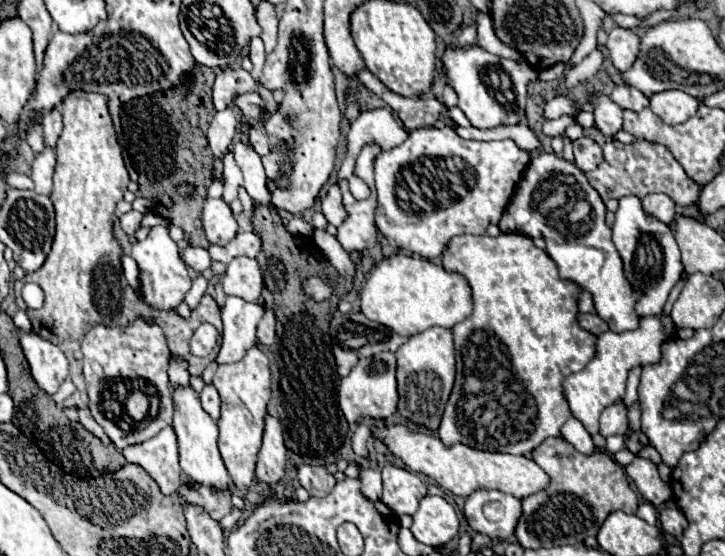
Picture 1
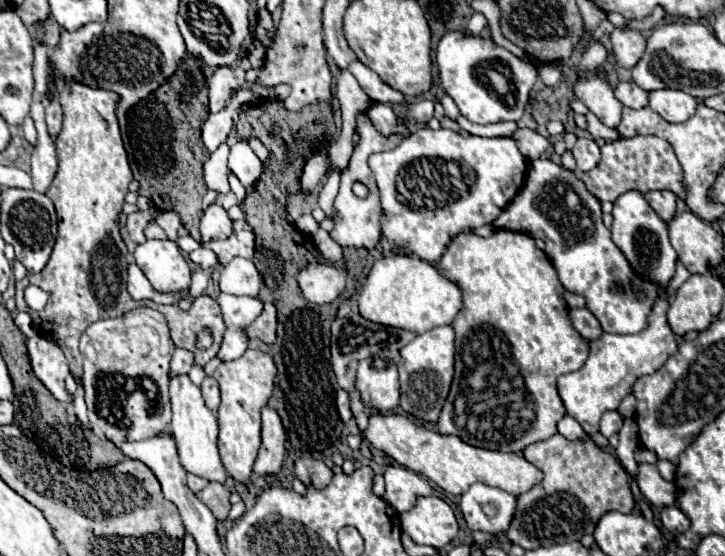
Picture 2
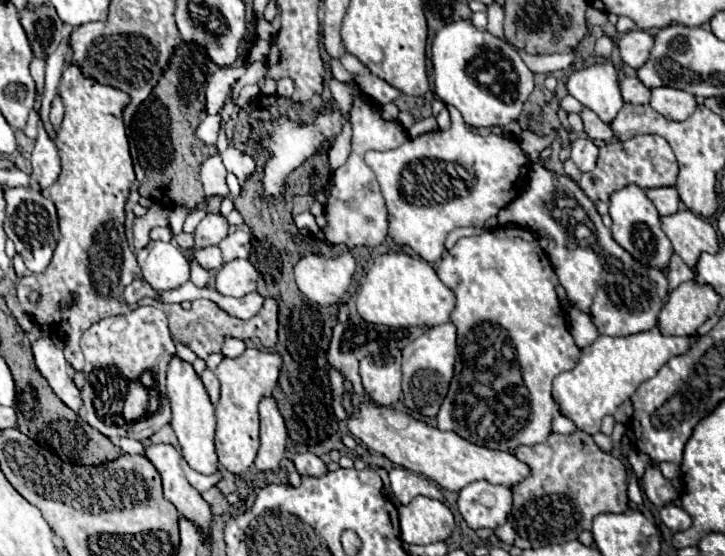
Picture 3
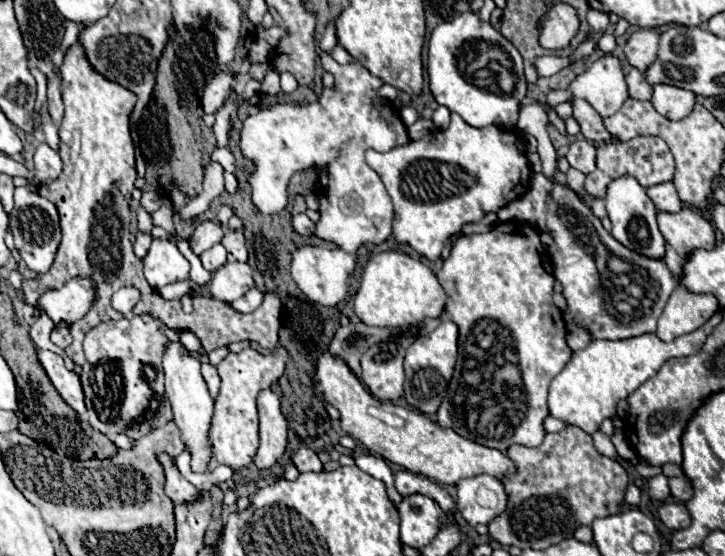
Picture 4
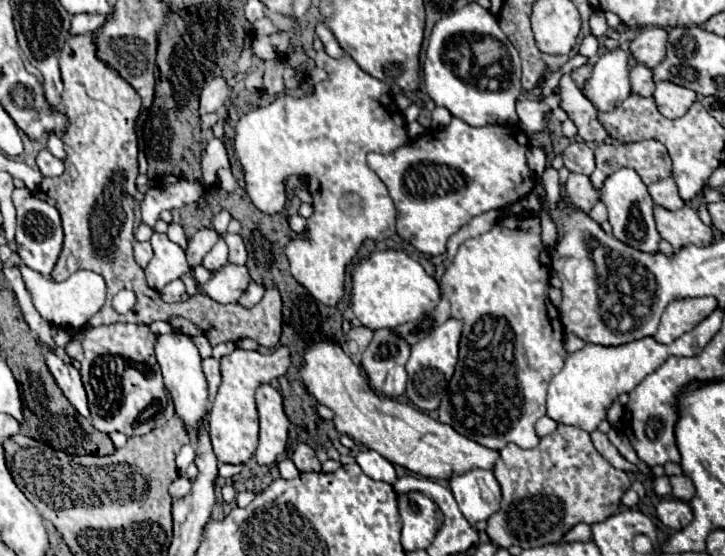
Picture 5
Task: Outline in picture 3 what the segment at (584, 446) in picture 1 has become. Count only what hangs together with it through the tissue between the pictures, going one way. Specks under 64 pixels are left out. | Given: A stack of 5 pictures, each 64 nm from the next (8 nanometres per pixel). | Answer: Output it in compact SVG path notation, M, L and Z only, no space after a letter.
M558 416L552 420L552 432L560 432L560 434L568 434L568 432L574 432L576 426L572 424L572 420L564 418L564 416Z

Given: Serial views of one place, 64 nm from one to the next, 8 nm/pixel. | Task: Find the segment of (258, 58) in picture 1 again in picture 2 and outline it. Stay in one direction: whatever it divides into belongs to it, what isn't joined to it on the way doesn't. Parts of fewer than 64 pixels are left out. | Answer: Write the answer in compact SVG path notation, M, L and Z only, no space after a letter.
M254 40L254 44L248 48L248 60L252 64L252 68L260 68L262 60L264 60L264 48L258 40Z

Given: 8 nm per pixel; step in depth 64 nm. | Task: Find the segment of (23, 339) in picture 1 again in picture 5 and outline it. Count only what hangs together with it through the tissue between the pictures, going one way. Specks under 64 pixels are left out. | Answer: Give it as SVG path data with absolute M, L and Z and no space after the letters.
M46 352L46 364L54 376L54 380L58 382L58 386L62 388L64 396L70 400L70 404L84 416L90 420L90 410L88 410L88 398L86 398L86 390L82 386L80 380L80 372L72 366L66 364L62 358L58 358L52 352Z

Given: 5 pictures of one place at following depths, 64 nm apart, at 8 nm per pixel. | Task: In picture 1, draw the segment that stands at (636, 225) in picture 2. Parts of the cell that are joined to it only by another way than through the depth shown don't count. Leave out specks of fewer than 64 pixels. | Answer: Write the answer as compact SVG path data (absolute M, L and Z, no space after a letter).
M624 196L620 198L620 206L616 210L616 220L612 226L612 242L616 244L624 260L624 272L630 284L644 294L644 298L640 298L640 304L636 304L636 312L640 312L640 316L660 312L672 286L680 280L680 274L684 270L680 262L680 250L676 246L670 226L662 224L654 216L648 216L638 196Z

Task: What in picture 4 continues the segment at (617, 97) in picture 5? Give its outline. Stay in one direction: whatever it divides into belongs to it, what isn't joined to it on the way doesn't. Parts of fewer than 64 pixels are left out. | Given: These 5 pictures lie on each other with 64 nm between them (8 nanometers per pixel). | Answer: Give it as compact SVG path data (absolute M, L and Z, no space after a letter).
M604 54L600 60L592 62L592 66L578 74L564 90L564 100L570 96L584 98L600 116L612 116L612 112L618 112L628 98L628 84L620 58Z

